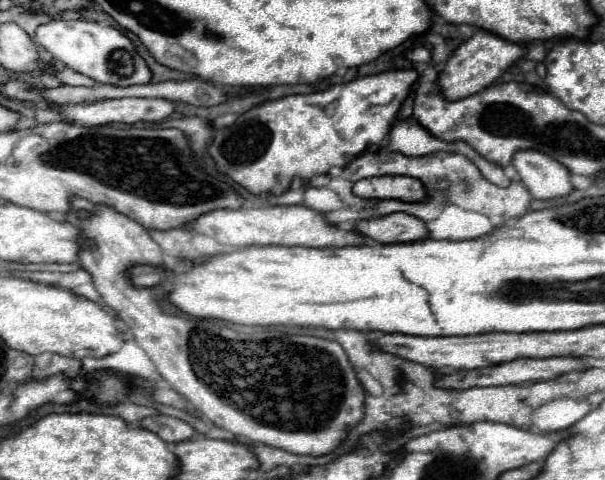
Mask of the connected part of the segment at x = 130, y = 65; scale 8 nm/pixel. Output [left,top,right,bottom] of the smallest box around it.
[34,19,152,87]

